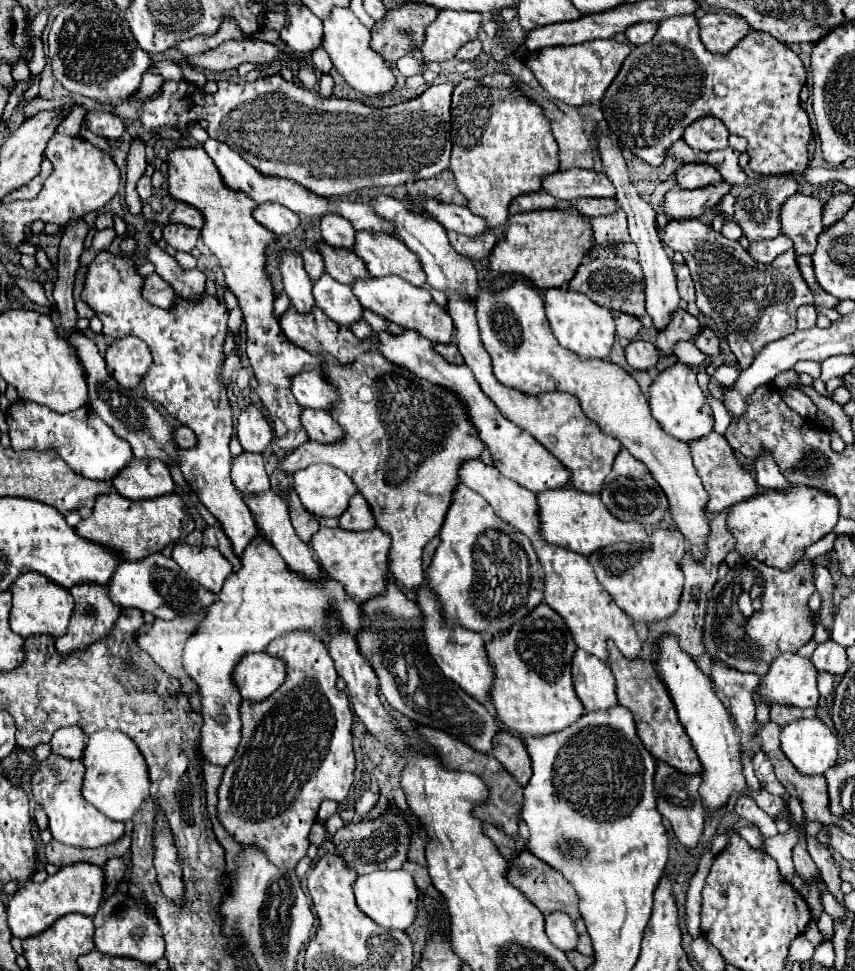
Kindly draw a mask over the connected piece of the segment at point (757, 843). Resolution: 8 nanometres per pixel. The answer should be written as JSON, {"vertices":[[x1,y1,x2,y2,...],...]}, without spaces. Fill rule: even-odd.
{"vertices":[[746,826,746,828,740,828,738,834,754,848,754,850,762,850,764,846,764,836,758,832,756,826]]}

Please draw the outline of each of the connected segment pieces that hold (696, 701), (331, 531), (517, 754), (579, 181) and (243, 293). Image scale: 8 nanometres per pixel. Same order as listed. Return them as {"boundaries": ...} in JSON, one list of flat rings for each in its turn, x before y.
{"boundaries":[[[664,638,660,640,660,662,656,666,656,670,660,672,664,684,668,686,668,692,678,708,678,718,682,722,682,726,686,728,694,750,702,762,702,800,708,812,716,812,718,808,722,808,722,804,734,794,748,794,756,800,756,804,768,814,768,816,778,816,782,812,786,812,788,804,778,798,772,796,764,790,760,792,752,792,746,786,746,780,742,776,742,762,738,758,738,750,740,750,740,736,736,734,736,726,732,724,730,712,726,710,726,706,722,704,722,700,718,698,718,694,714,692,714,684,710,680,710,676,706,676,690,658,686,652,680,650,680,646,676,644,676,638]],[[328,528,328,530,316,532,310,544,324,572,336,582,340,582,352,600,364,602,368,600,368,596,376,596,384,592,390,538,380,528,372,528,366,532,348,532,342,528]],[[500,730,492,740,492,756,518,780,520,786,528,784,532,776,530,754,526,752,524,740,508,730]],[[572,168,566,172,554,172,542,180,542,188,556,200,572,198,616,198,612,182,594,170]],[[202,146,196,148,172,148,168,152,168,178,166,178,168,194,176,200,182,200,186,204,196,206,200,212,204,212,206,224,202,228,202,240,204,244,218,256,220,266,226,274,226,284,238,298,238,304,244,312,246,322,246,354,250,358,250,364,254,368,254,374,258,378,258,396,264,402,272,428,276,444,284,450,296,450,300,444,308,442,308,434,304,432,300,424,300,412,302,406,296,404,296,398,290,392,290,380,296,372,304,370,320,370,320,358,314,358,304,348,298,348,292,344,284,332,280,330,278,318,272,312,274,296,270,280,264,272,264,248,266,244,274,242,274,234,260,226,252,218,252,208,256,202,240,190,232,190,224,184,216,164,212,164,210,156,204,152]]]}

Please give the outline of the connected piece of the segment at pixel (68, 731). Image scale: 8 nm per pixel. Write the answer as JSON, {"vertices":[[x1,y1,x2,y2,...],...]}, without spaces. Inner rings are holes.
{"vertices":[[68,726,68,728,60,728,54,732,50,746,52,746,52,754,64,756,64,758,72,758,78,760,84,754,84,744,86,744,86,734,82,728,78,726]]}

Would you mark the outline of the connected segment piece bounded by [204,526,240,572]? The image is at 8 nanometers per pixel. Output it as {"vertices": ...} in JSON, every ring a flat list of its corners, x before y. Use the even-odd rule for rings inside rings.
{"vertices":[[208,526,208,528,204,530,204,546,212,546,212,548,220,550,220,554,234,566,234,572,240,570,240,560,238,560,238,556,234,554,232,544,228,542,228,538,226,538,226,534,224,534,222,528]]}

